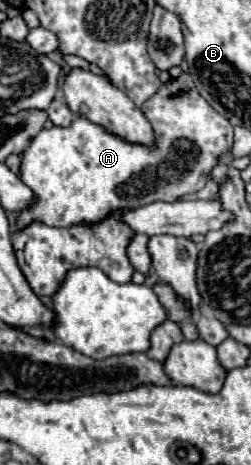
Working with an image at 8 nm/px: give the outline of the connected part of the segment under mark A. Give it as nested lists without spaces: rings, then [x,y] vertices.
[[[181,73],[177,79],[165,83],[153,97],[149,97],[141,105],[141,111],[153,127],[155,133],[153,147],[129,143],[123,137],[105,131],[101,125],[91,123],[85,117],[75,117],[69,127],[43,129],[23,153],[21,179],[35,191],[37,199],[29,209],[21,211],[17,219],[17,229],[25,227],[35,219],[51,227],[97,223],[103,221],[115,209],[135,209],[155,201],[177,201],[189,193],[197,193],[199,189],[203,189],[207,183],[207,175],[217,165],[219,157],[231,149],[233,143],[231,123],[199,95],[189,73]]]

